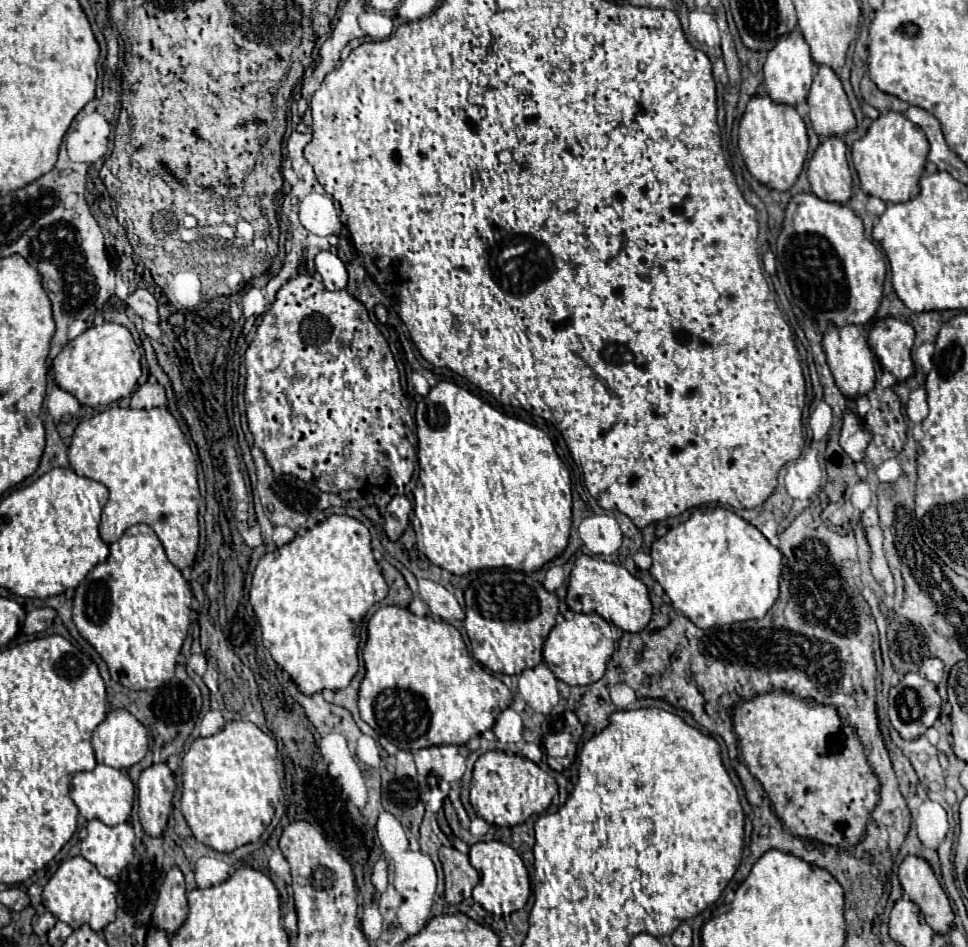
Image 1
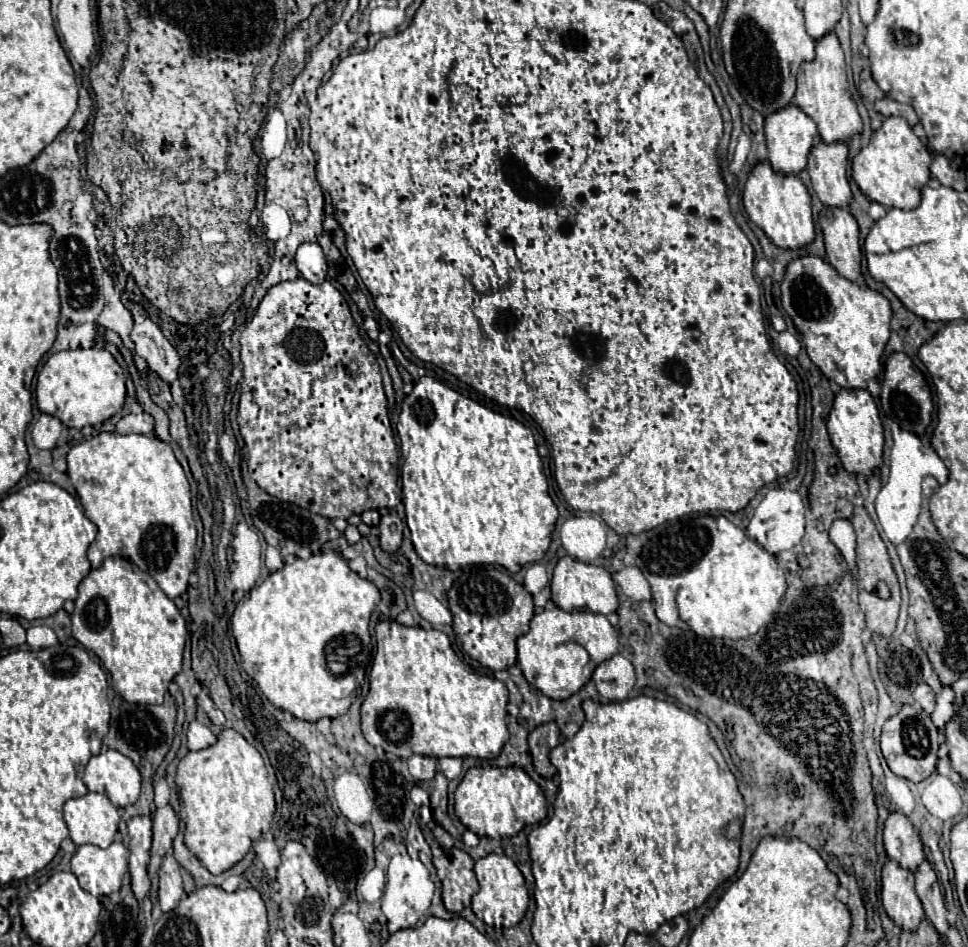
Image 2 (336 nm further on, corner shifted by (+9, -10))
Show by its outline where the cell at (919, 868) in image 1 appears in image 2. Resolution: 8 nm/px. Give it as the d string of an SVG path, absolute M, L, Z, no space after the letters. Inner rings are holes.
M891 811L883 825L883 843L887 855L897 861L901 867L907 867L911 871L917 869L917 863L925 859L923 855L923 843L917 835L917 829L911 825L911 821L899 813Z

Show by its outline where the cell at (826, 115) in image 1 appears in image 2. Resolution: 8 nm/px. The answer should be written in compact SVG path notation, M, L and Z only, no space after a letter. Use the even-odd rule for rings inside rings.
M817 143L809 155L807 165L813 189L819 201L827 207L845 209L851 199L847 181L847 145L845 143Z

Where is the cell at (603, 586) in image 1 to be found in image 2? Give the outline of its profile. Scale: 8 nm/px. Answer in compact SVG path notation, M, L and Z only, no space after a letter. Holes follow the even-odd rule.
M561 557L557 561L553 579L551 579L551 599L563 611L591 611L591 613L609 615L609 613L617 611L617 607L619 607L615 583L609 575L609 571L603 567L581 563L573 557Z

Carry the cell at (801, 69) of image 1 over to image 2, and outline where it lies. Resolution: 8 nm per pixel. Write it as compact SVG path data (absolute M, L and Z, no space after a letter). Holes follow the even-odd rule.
M791 103L785 111L777 111L765 119L765 137L771 167L781 175L799 175L807 167L807 157L815 143L817 127L797 105Z

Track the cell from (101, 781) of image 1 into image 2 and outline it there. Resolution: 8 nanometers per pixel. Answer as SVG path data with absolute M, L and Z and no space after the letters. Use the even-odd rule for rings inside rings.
M87 793L85 797L69 799L65 803L65 823L69 827L69 837L77 847L91 843L91 845L97 845L97 847L105 849L115 839L117 825L119 825L119 813L117 813L117 807L113 807L113 803L105 795Z

